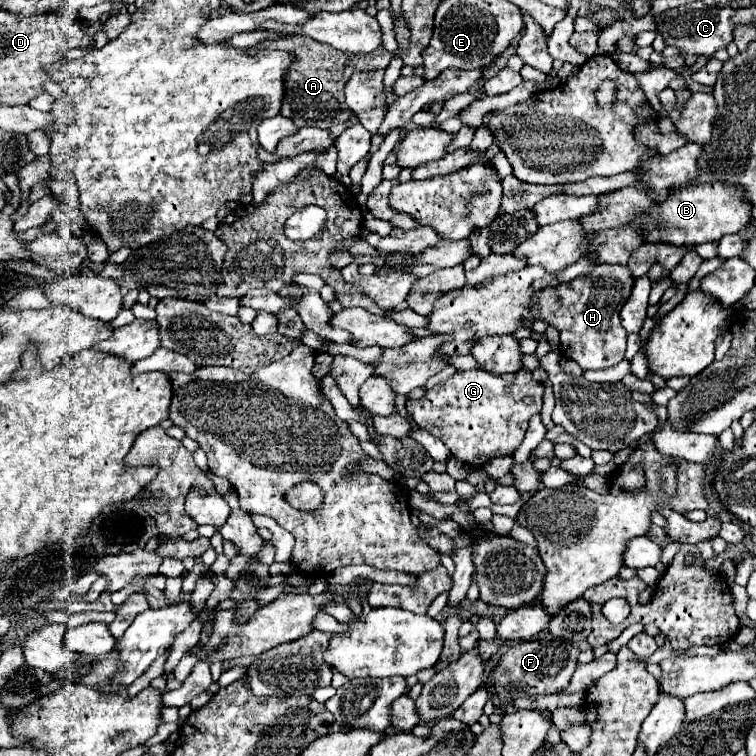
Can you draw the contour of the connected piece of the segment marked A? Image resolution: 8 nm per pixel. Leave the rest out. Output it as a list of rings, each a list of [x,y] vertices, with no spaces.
[[[278,36],[274,40],[264,40],[252,48],[246,48],[246,54],[258,54],[262,48],[266,50],[286,50],[294,56],[286,76],[284,76],[284,98],[280,114],[290,118],[298,128],[314,126],[314,128],[328,128],[328,122],[340,124],[350,120],[350,110],[344,104],[344,86],[354,72],[370,72],[370,70],[384,70],[392,60],[392,52],[384,48],[372,50],[370,54],[346,54],[342,50],[334,50],[332,46],[320,44],[308,36]]]

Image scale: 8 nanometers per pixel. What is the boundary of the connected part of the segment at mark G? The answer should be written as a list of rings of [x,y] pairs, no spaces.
[[[520,368],[512,382],[484,370],[458,370],[420,400],[406,402],[406,408],[412,420],[438,436],[456,460],[476,468],[496,456],[510,456],[520,446],[530,416],[542,410],[542,394],[544,386],[532,378],[528,368]]]

